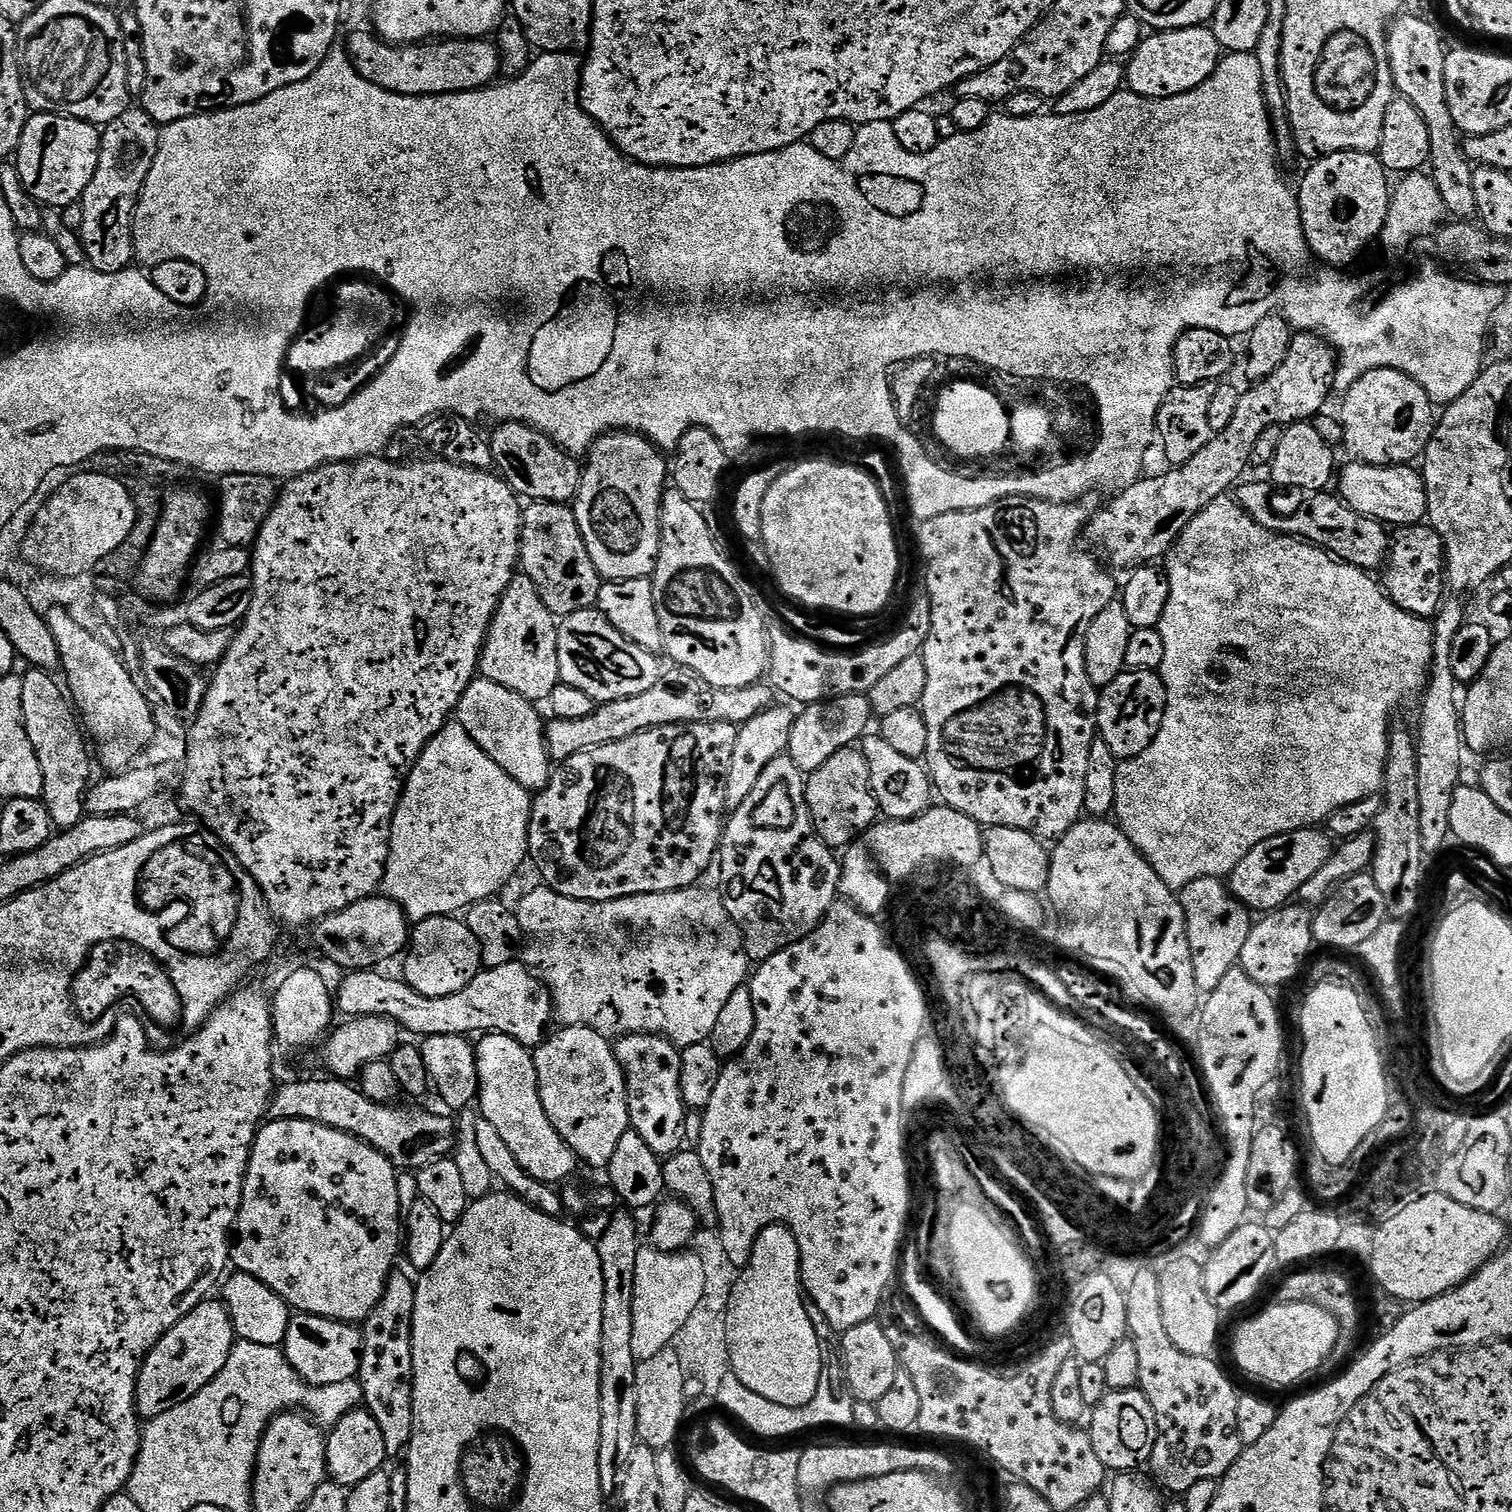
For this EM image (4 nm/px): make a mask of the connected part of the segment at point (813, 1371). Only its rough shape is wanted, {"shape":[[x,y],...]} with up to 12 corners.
{"shape":[[766,1226],[728,1306],[731,1371],[806,1406],[826,1352],[796,1233]]}

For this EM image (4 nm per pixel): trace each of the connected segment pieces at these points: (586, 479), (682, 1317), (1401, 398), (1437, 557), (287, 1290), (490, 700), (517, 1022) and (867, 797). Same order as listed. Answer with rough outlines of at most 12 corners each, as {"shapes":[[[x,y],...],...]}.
{"shapes":[[[613,430],[578,496],[609,581],[660,557],[665,453]],[[695,1252],[638,1254],[636,1342],[658,1354],[698,1308]],[[1396,368],[1343,396],[1344,444],[1370,464],[1411,465],[1434,405]],[[1427,523],[1395,529],[1382,587],[1425,618],[1442,603],[1442,541]],[[313,1120],[261,1127],[234,1264],[293,1309],[372,1315],[398,1169]],[[477,678],[463,723],[529,790],[554,771],[535,703]],[[515,959],[458,994],[352,970],[334,1004],[416,1036],[504,1032],[539,1046],[549,985]],[[859,747],[812,768],[816,832],[847,849],[878,820]]]}

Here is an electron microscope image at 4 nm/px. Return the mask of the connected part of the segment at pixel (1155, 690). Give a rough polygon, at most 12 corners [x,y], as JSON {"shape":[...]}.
{"shape":[[1125,670],[1100,692],[1099,739],[1117,761],[1154,742],[1159,672]]}

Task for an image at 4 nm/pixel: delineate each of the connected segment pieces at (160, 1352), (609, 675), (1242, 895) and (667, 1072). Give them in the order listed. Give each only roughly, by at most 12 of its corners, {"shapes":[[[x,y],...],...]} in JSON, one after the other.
{"shapes":[[[203,1300],[152,1347],[140,1414],[166,1414],[218,1378],[237,1343]],[[599,607],[559,621],[563,683],[600,704],[660,681]],[[1316,826],[1266,838],[1230,877],[1260,914],[1283,908],[1326,866]],[[622,1036],[635,1131],[657,1156],[684,1144],[681,1049]]]}

